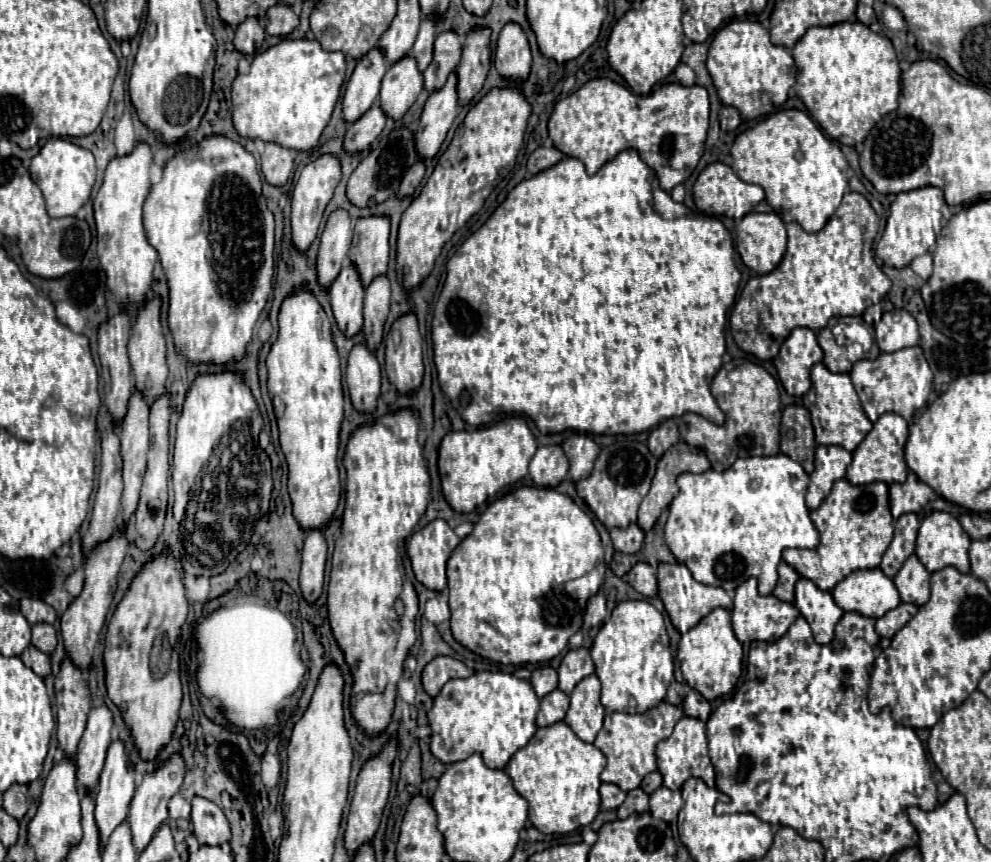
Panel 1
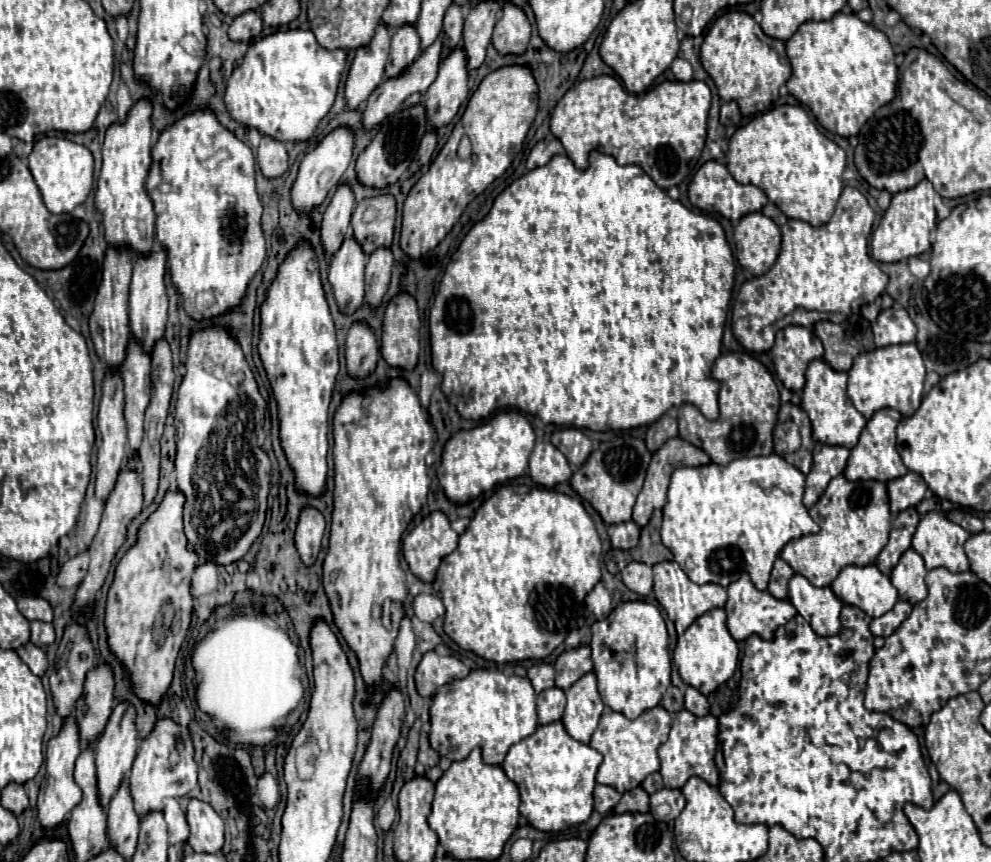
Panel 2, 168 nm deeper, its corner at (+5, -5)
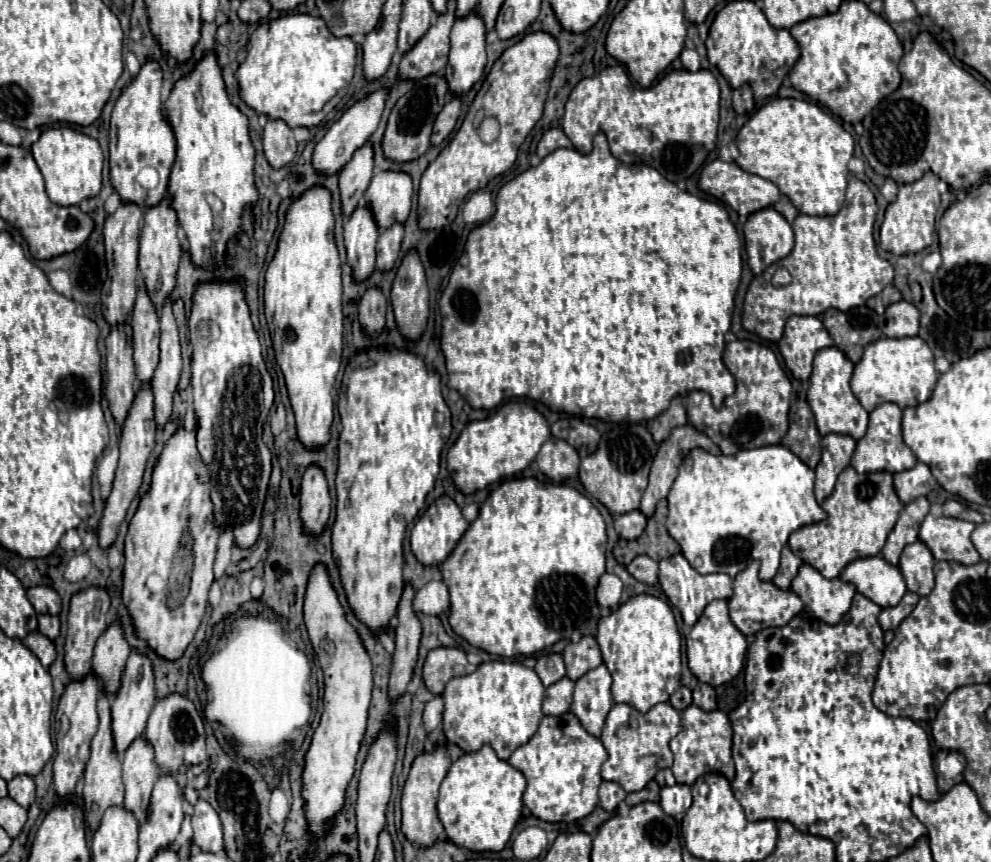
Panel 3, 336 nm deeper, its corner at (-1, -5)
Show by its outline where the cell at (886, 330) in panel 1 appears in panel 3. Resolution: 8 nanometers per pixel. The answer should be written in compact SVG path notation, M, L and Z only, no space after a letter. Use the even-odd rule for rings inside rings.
M906 300L890 304L886 308L884 318L886 318L884 334L888 338L910 338L910 336L918 334L920 314L918 314L916 306L906 302Z

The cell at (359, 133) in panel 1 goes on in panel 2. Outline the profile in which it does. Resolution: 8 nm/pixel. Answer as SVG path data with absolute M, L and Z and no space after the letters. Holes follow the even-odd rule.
M442 34L436 38L434 44L430 44L426 50L422 50L422 52L418 54L418 58L416 58L400 76L382 80L382 82L378 84L378 88L370 94L370 98L366 100L366 104L364 104L364 110L362 110L362 112L364 112L364 116L362 116L362 118L364 118L364 126L366 126L366 128L378 126L386 116L394 114L396 108L398 108L410 94L414 94L414 92L424 94L424 92L428 90L428 86L434 82L436 74L438 74L440 54L442 54Z

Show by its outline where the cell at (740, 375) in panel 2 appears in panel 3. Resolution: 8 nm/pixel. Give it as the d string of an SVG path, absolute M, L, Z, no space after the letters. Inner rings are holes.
M734 340L726 344L724 364L736 378L736 392L728 396L720 410L712 408L710 396L704 392L690 392L684 398L688 412L688 424L706 434L722 454L732 456L740 450L752 450L760 446L780 444L788 432L788 408L790 408L790 380L774 352L752 340Z

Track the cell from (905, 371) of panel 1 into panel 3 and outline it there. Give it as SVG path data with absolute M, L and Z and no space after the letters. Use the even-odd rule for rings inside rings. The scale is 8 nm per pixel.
M880 338L864 348L862 360L854 366L850 386L864 410L872 412L882 402L894 402L900 408L914 408L930 398L936 380L938 372L934 370L934 356L922 338Z

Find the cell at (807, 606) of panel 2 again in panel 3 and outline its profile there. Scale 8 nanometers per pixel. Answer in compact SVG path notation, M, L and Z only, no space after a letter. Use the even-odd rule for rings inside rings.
M804 564L792 580L792 592L800 596L812 618L836 624L850 610L856 588L840 578L826 580L816 568Z

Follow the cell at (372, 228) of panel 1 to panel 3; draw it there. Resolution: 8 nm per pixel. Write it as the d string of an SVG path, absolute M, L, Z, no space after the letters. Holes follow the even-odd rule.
M378 172L366 190L364 202L366 202L366 208L372 210L374 220L380 230L386 230L388 226L392 226L396 222L404 224L410 214L410 206L412 206L412 180L410 180L410 176L402 174L402 172Z

